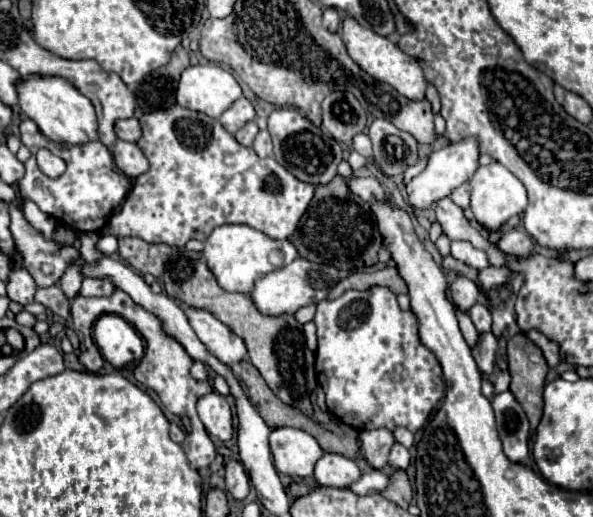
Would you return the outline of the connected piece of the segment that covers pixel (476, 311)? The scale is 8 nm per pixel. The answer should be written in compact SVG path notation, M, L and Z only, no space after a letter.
M476 301L476 305L472 305L472 309L468 309L468 317L472 319L472 323L476 325L476 329L478 329L480 333L490 331L492 317L490 317L490 313L488 313L488 307L486 307L486 305L480 305L480 301Z

